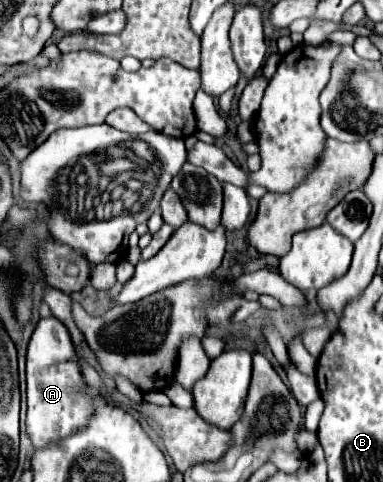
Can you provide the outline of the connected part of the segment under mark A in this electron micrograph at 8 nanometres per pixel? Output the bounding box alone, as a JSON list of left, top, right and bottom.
[27,315,91,447]

